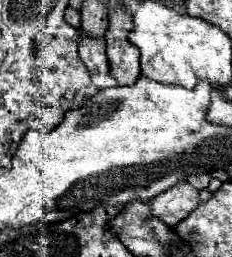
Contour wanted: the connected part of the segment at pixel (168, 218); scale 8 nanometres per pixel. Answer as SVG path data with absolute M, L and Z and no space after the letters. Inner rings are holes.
M182 182L180 186L172 186L172 190L166 190L164 194L152 198L150 208L156 218L160 218L166 226L174 228L180 220L188 218L200 202L200 190L196 190L188 182Z

